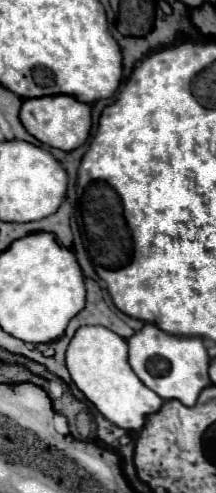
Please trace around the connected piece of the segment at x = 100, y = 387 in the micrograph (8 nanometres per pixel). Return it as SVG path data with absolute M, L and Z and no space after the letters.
M81 326L67 348L67 370L75 386L85 398L115 426L137 432L143 428L145 416L157 412L163 400L149 390L127 362L127 340L103 330L103 326Z

